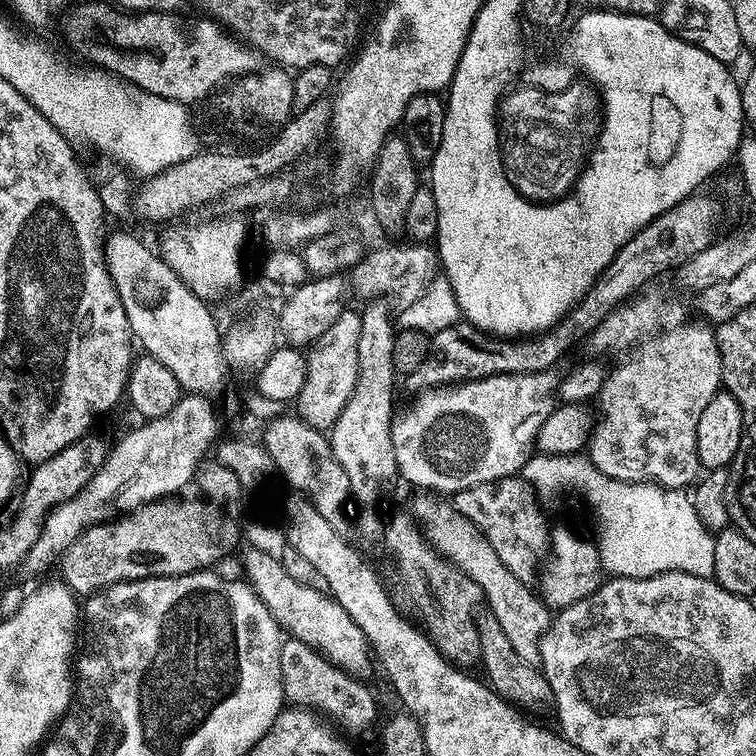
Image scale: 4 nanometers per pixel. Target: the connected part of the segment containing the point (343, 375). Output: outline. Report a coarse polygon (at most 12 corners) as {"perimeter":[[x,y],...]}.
{"perimeter":[[361,313],[307,349],[295,415],[331,429],[358,382]]}

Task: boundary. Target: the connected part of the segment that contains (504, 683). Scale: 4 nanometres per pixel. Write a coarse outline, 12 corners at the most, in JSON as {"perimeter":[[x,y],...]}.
{"perimeter":[[498,618],[476,620],[487,683],[525,713],[551,713],[554,690]]}

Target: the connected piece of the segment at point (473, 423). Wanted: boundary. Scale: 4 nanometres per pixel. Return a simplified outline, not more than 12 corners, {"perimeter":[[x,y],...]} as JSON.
{"perimeter":[[552,370],[432,386],[392,418],[397,473],[451,494],[517,475]]}

